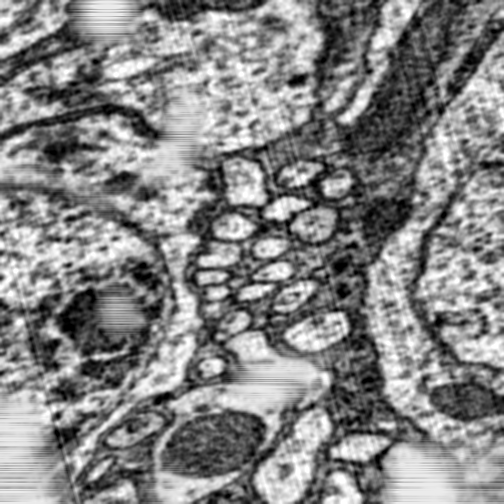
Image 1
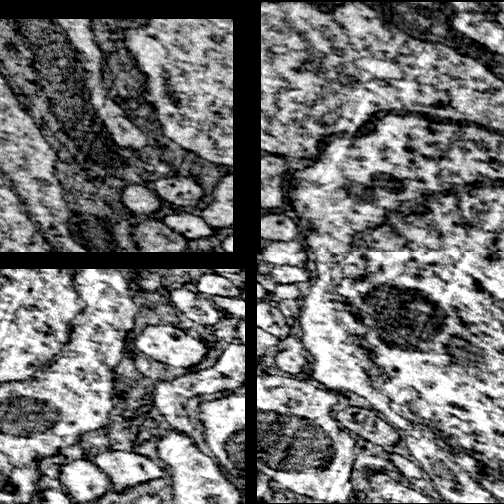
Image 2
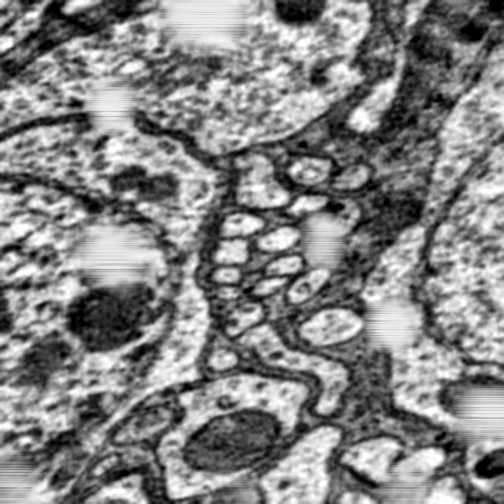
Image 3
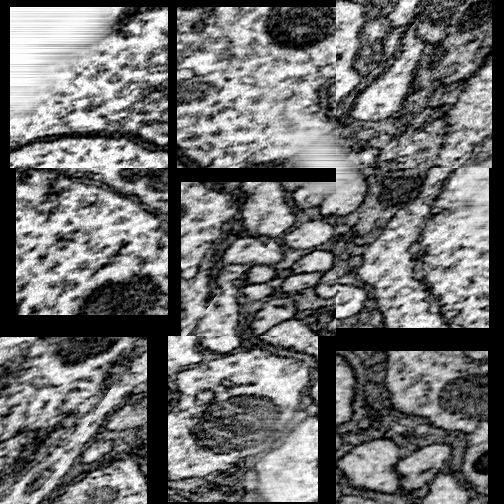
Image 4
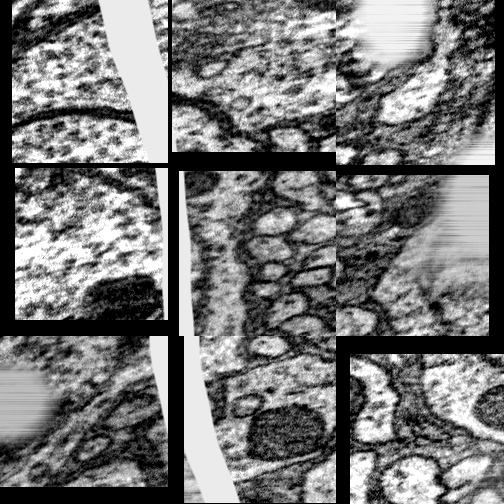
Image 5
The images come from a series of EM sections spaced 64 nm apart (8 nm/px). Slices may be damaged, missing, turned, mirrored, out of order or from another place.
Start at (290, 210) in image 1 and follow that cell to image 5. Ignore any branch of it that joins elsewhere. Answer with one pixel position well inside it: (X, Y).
(341, 200)

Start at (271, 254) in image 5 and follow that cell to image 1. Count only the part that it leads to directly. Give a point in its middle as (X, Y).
(215, 255)

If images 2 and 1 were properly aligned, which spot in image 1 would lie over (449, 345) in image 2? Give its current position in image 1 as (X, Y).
(58, 347)

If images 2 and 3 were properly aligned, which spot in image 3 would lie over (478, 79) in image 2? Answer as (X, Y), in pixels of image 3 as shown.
(33, 77)

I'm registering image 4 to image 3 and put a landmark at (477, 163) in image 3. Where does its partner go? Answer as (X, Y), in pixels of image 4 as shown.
(476, 149)

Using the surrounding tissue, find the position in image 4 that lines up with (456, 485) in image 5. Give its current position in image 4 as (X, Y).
(423, 472)

